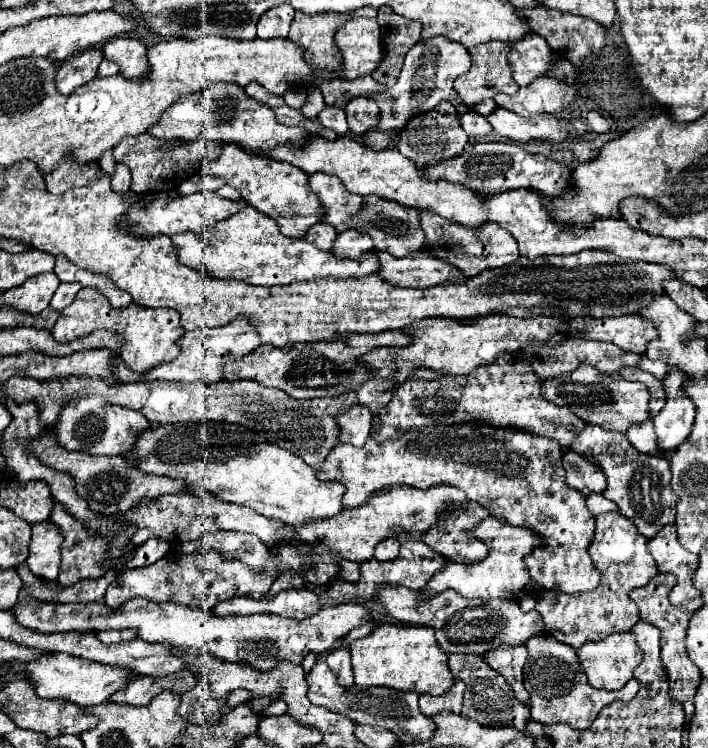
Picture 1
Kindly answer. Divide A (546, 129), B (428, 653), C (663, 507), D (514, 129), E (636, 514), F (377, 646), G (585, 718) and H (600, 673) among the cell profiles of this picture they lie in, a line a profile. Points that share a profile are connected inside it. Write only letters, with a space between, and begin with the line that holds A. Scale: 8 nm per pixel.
A D
B F
C E
G
H

